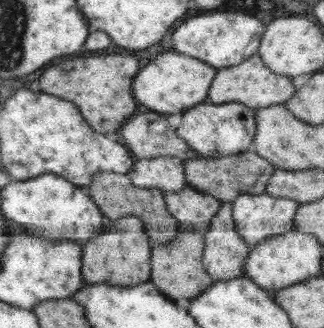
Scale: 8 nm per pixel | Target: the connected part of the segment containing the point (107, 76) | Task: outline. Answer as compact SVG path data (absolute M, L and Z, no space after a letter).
M97 55L55 65L41 75L39 83L41 91L49 91L49 95L73 99L73 103L85 111L85 119L89 119L87 122L92 127L97 127L103 135L111 135L135 113L137 105L131 93L131 83L137 71L137 59L131 55Z

